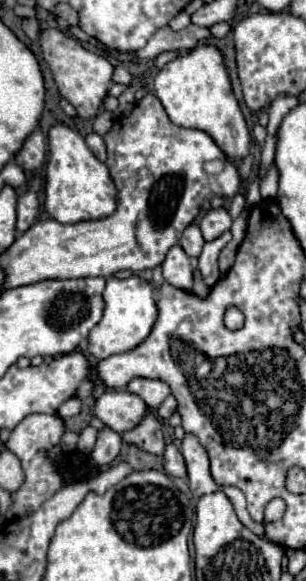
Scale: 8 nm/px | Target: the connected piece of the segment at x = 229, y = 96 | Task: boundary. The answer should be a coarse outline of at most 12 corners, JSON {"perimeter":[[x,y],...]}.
{"perimeter":[[202,43],[154,89],[172,123],[206,131],[232,161],[250,131],[224,53]]}

